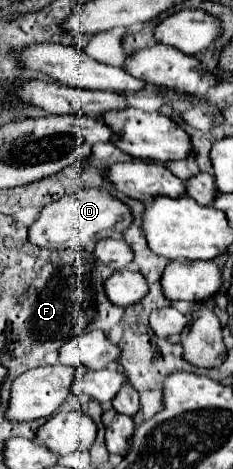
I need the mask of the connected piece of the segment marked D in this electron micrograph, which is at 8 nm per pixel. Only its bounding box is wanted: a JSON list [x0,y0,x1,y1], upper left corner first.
[30,189,132,251]

